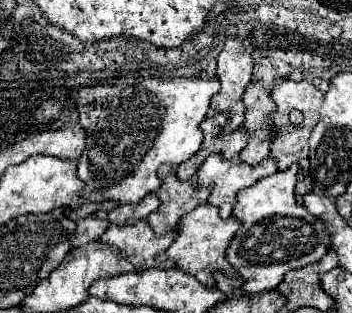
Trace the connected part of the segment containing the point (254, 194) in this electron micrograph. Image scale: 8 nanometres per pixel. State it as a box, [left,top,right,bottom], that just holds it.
[226,166,330,296]

